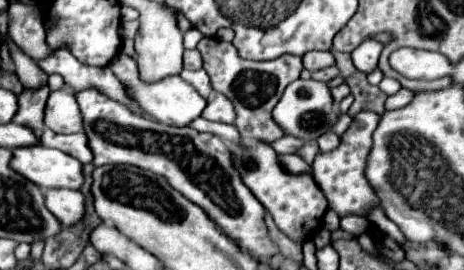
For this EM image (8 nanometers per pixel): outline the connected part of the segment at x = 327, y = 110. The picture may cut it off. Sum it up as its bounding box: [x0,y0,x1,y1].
[274,79,338,141]

